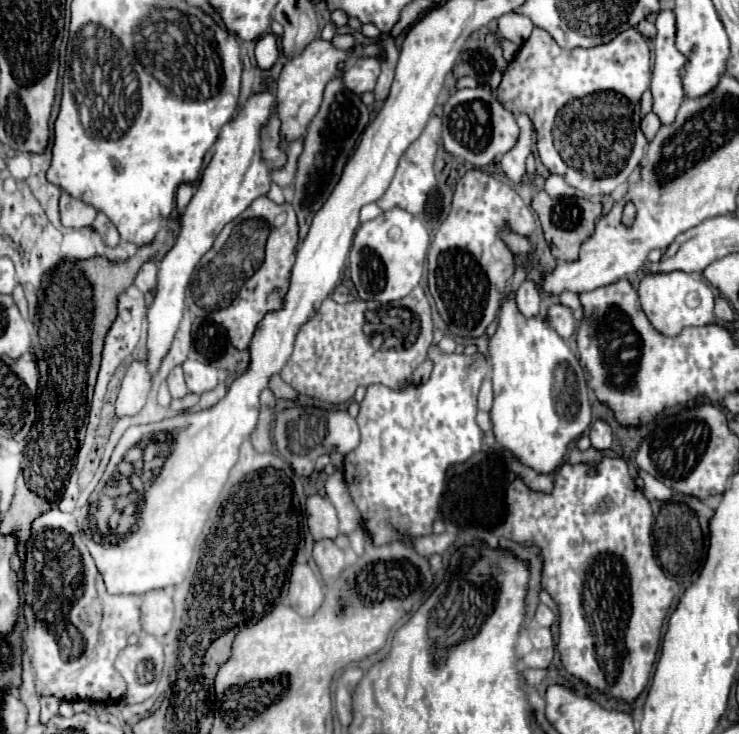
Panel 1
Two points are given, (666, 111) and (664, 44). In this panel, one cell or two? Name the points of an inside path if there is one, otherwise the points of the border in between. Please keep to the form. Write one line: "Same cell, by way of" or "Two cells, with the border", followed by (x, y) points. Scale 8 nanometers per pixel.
Same cell, by way of (671, 78)

